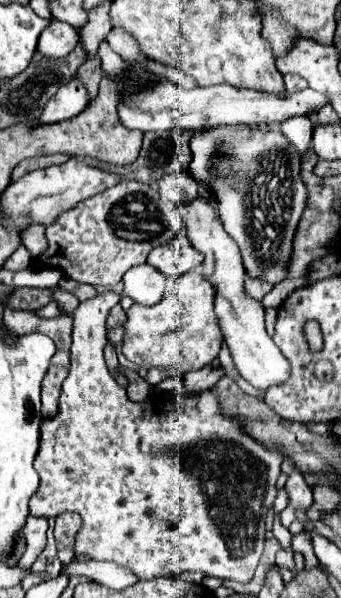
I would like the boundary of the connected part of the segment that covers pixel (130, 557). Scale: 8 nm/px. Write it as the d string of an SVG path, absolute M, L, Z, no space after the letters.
M103 292L97 294L91 300L85 300L77 306L73 320L73 344L71 344L71 370L69 376L63 382L59 408L53 418L41 420L41 440L39 440L39 452L35 458L35 470L39 472L39 488L29 500L29 514L41 516L41 518L55 518L63 512L77 512L83 518L83 530L77 536L75 542L75 554L89 554L93 560L111 560L121 566L131 568L141 580L159 578L159 576L175 576L177 572L185 570L197 570L205 576L217 576L221 580L235 580L235 582L249 582L255 574L255 568L259 564L263 542L265 542L265 518L267 512L277 496L277 478L281 474L281 460L283 452L281 448L267 448L253 436L249 436L241 424L237 424L231 418L225 418L219 406L219 398L215 388L205 392L185 392L171 396L171 410L165 407L163 400L145 400L141 404L127 398L125 386L117 384L117 380L111 376L105 360L103 360L103 348L107 344L107 328L105 320L109 316L109 310L119 304L121 296L115 292Z

